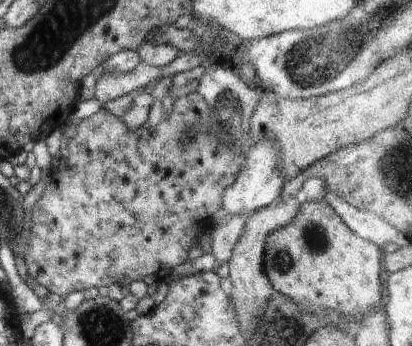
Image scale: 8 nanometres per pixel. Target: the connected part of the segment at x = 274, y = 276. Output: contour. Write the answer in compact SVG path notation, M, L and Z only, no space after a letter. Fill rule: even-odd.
M323 199L323 200L311 200L300 204L297 215L294 220L287 224L285 227L279 228L271 232L265 242L265 253L264 253L264 270L266 271L267 277L271 282L271 285L279 293L286 295L293 299L298 306L306 309L308 312L321 313L326 309L333 309L339 314L345 313L345 315L366 315L374 310L377 310L377 305L383 294L380 292L380 287L383 282L382 270L383 270L383 252L378 248L371 240L363 239L356 233L353 233L347 224L335 213L335 210Z

